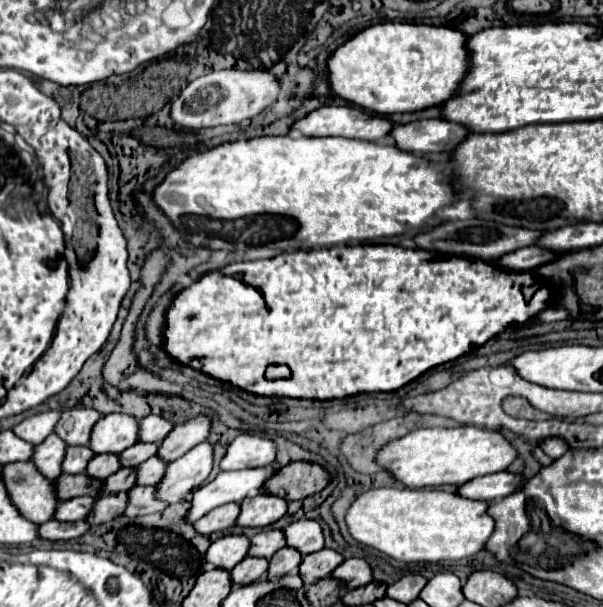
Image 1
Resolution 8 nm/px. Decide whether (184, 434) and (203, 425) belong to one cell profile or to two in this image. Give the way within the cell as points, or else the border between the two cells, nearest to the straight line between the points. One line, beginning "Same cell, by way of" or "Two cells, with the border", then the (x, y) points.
Same cell, by way of (194, 429)

